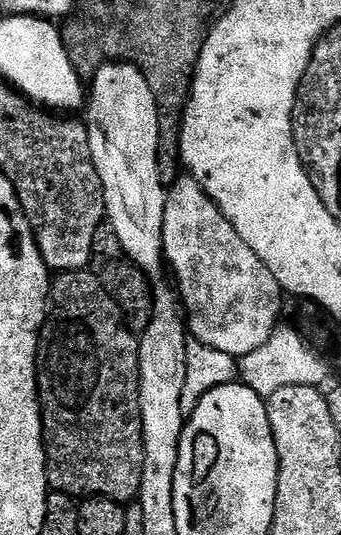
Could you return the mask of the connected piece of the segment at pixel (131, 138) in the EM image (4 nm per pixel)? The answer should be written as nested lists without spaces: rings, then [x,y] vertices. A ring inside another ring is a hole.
[[[110,62],[102,66],[91,77],[91,87],[87,92],[87,127],[91,142],[91,158],[95,162],[95,170],[99,170],[105,195],[105,215],[107,222],[115,230],[123,250],[135,262],[135,266],[157,282],[167,276],[167,261],[163,246],[163,214],[165,213],[166,185],[161,183],[159,170],[159,142],[161,141],[162,109],[151,90],[147,78],[141,69],[134,64]]]

